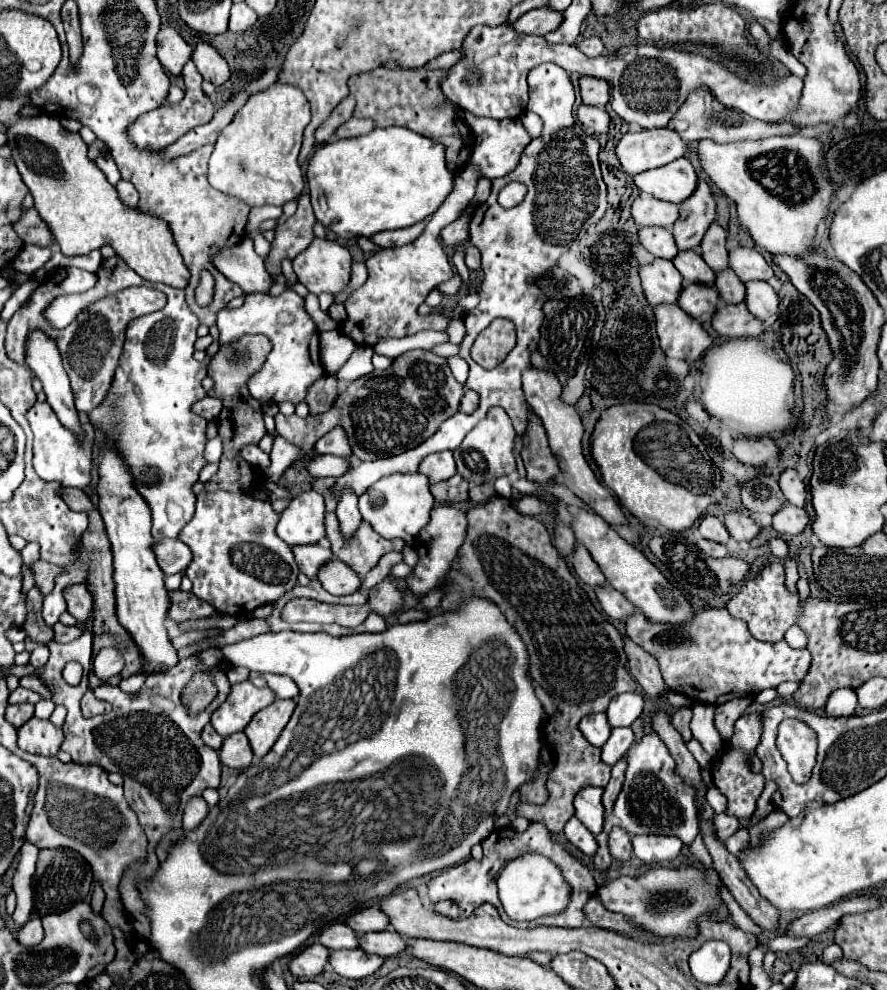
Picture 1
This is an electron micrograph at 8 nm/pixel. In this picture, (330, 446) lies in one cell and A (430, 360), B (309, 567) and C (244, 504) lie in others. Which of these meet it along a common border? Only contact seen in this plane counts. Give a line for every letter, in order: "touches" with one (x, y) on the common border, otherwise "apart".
A: touches (329, 431)
B: apart
C: apart

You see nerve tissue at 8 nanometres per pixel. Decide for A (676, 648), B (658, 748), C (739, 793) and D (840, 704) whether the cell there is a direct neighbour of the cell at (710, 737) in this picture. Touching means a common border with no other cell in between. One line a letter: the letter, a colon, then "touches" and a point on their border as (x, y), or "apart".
A: touches (704, 702)
B: apart
C: touches (721, 754)
D: apart

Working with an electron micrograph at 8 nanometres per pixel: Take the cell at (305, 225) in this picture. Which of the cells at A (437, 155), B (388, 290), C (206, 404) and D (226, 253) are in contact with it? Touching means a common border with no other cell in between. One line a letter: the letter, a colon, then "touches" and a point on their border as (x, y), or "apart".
A: touches (312, 207)
B: apart
C: apart
D: touches (267, 270)

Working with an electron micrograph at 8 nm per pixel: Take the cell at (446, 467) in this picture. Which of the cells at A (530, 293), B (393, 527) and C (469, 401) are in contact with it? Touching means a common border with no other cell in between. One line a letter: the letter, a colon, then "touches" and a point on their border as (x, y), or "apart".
A: touches (432, 453)
B: touches (424, 475)
C: apart

